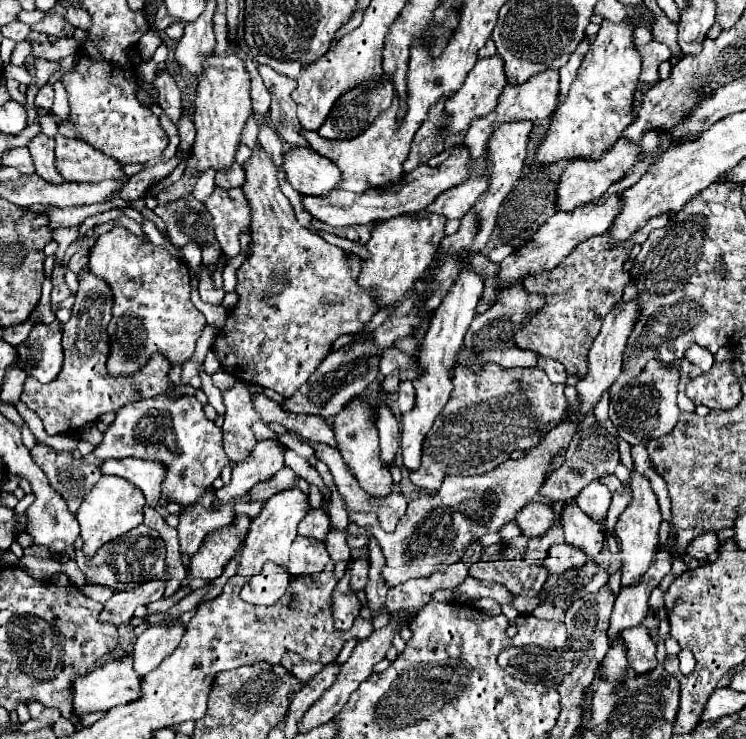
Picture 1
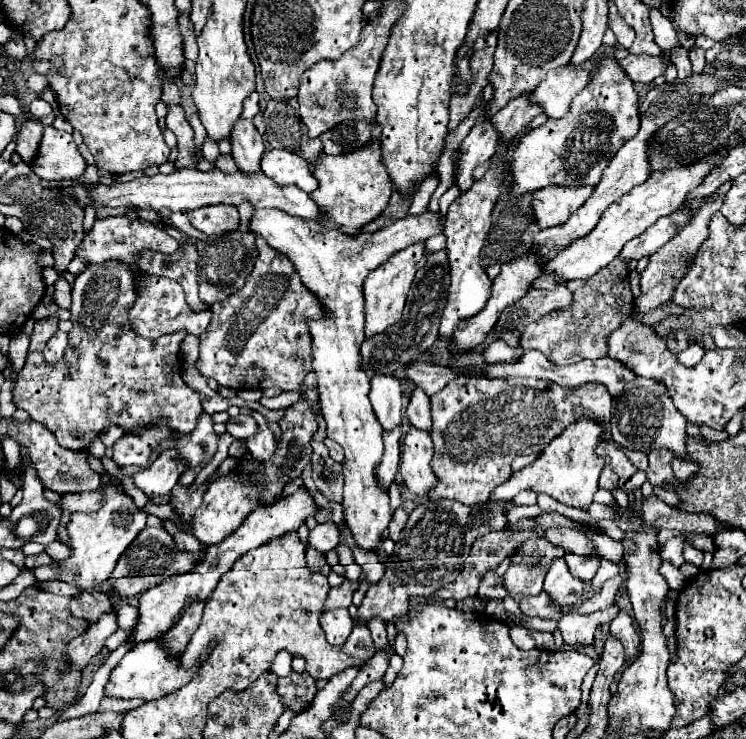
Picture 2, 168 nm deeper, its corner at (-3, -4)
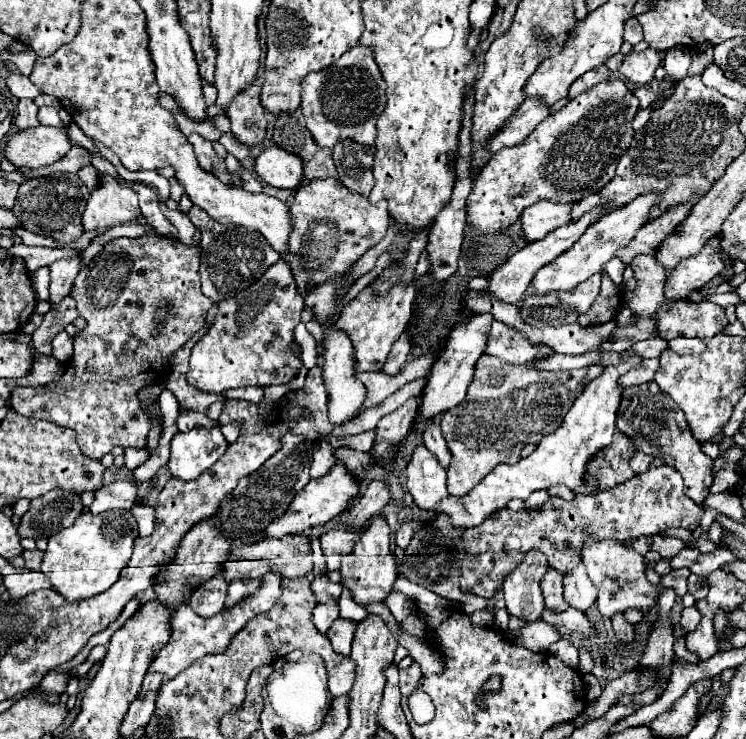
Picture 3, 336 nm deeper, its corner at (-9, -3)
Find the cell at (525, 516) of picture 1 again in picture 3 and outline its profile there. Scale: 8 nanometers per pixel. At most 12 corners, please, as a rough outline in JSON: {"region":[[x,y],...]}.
{"region":[[615,540],[581,556],[603,616],[647,612],[659,592],[645,558]]}

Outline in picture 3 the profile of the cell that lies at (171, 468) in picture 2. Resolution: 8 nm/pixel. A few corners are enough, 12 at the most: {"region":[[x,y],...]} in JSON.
{"region":[[219,428],[177,432],[167,468],[193,480],[225,454]]}

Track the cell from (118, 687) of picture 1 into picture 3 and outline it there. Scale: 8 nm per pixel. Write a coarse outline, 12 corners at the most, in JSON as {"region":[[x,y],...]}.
{"region":[[281,574],[211,618],[187,604],[173,614],[171,640],[149,672],[167,680],[229,640],[281,596]]}

